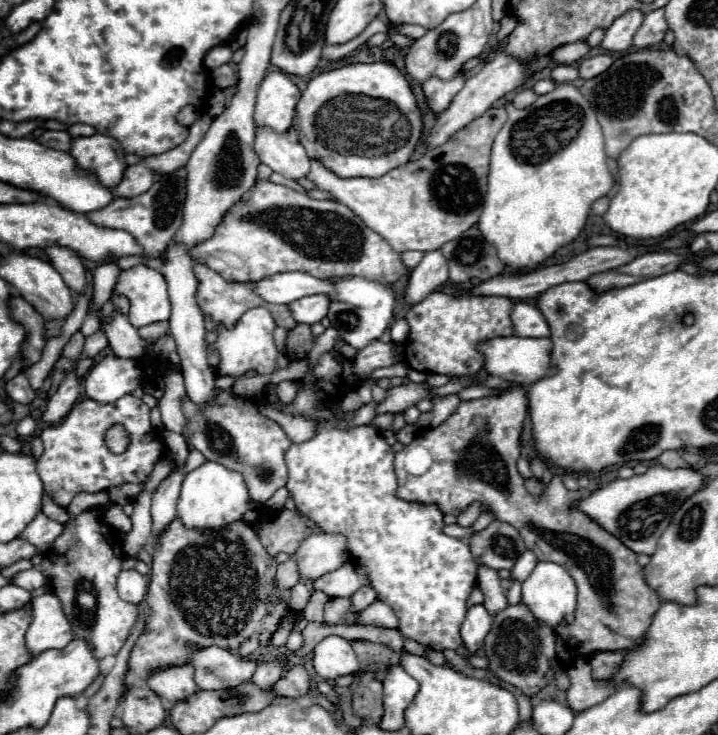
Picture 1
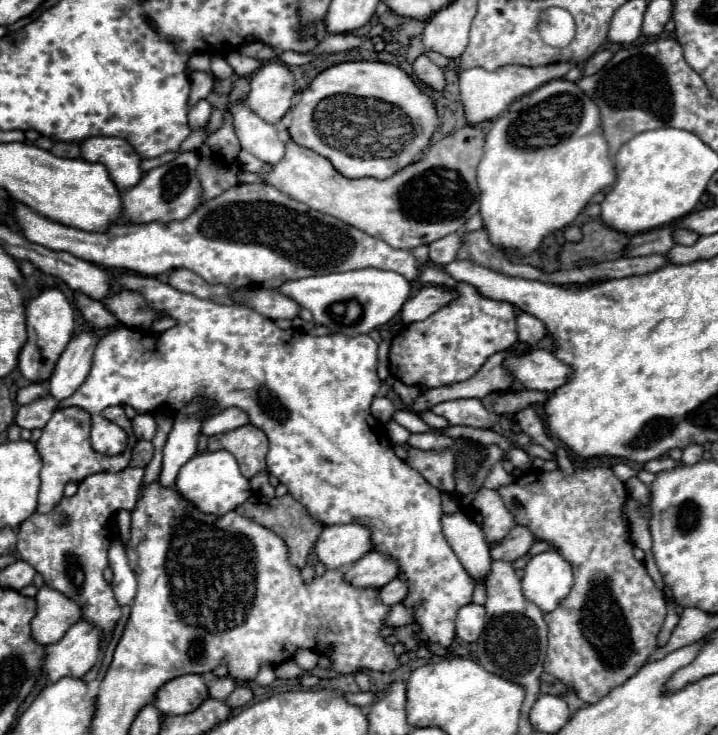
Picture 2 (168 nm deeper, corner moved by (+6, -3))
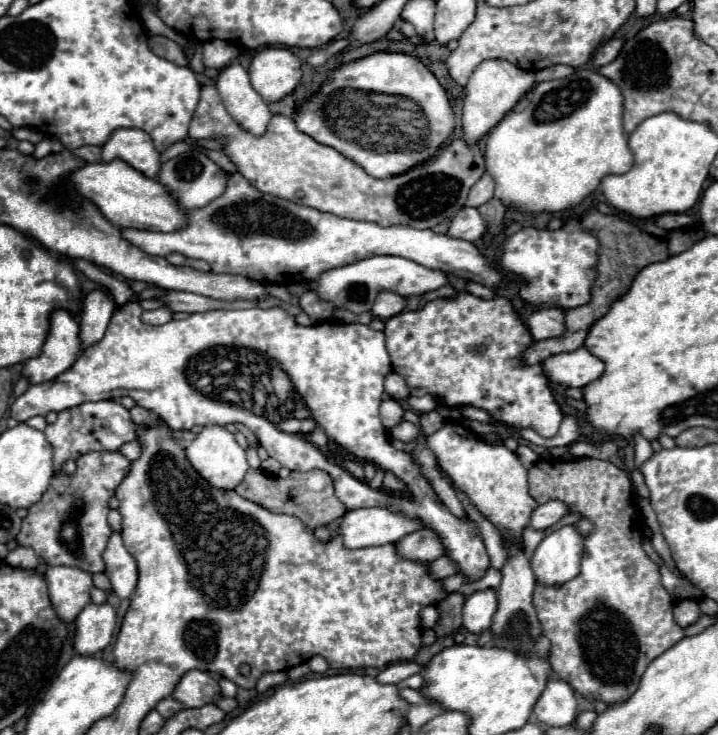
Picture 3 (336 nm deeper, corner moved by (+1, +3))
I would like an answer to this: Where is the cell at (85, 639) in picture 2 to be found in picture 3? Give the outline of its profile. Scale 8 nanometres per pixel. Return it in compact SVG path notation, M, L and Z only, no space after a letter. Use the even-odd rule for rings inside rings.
M89 603L75 619L75 643L77 655L93 655L103 651L115 629L115 609L109 603Z

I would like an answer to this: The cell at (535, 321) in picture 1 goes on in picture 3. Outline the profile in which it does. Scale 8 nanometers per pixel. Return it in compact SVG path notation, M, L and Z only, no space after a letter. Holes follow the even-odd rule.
M543 307L543 309L537 309L529 315L527 325L529 325L533 339L541 341L541 339L549 339L549 337L559 337L565 329L563 321L565 321L565 315L561 309Z

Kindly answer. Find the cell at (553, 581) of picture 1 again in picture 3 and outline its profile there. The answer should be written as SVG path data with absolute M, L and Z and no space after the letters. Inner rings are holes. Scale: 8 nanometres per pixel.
M573 525L547 535L533 553L531 569L539 583L547 587L563 585L579 575L583 537Z

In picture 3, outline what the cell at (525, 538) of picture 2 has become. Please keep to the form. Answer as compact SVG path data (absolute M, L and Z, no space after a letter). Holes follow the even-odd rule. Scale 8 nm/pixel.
M561 501L543 503L543 505L539 505L539 507L533 511L529 527L537 529L537 531L543 531L543 529L555 525L555 523L557 523L563 515L567 515L567 513L569 513L569 507L567 507L565 503L561 503Z

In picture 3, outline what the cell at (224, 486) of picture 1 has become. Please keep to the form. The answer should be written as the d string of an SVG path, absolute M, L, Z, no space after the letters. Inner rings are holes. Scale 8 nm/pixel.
M221 425L203 427L203 431L187 445L185 453L187 453L187 459L193 465L193 469L197 469L197 473L205 481L209 481L209 485L213 485L215 489L225 489L225 491L235 489L243 481L245 473L249 471L249 465L245 459L245 449L235 441L233 433L229 433Z

